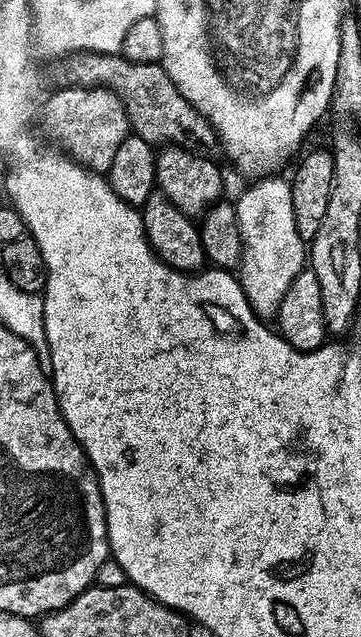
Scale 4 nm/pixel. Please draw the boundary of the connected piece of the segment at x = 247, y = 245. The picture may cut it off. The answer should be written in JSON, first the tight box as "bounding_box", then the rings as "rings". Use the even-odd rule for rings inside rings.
{"bounding_box":[236,176,308,319],"rings":[[[282,176],[257,181],[236,202],[238,229],[242,240],[242,262],[238,267],[239,282],[259,319],[275,319],[292,283],[306,270],[308,246],[296,230],[292,182]]]}

